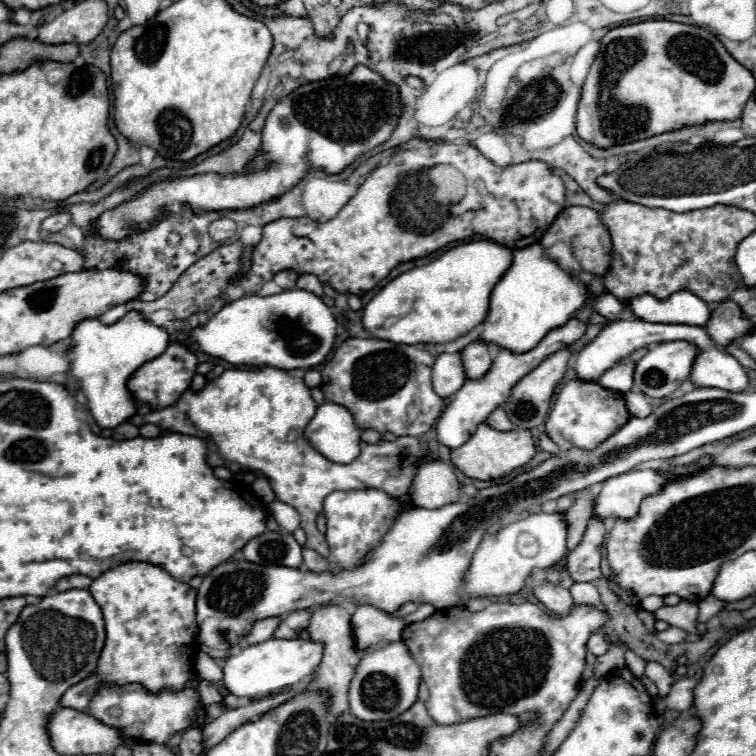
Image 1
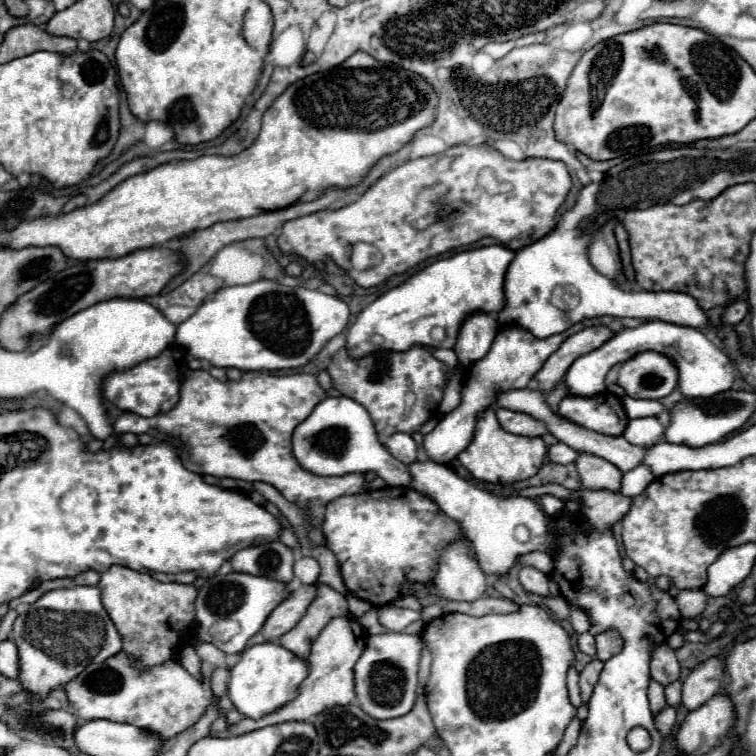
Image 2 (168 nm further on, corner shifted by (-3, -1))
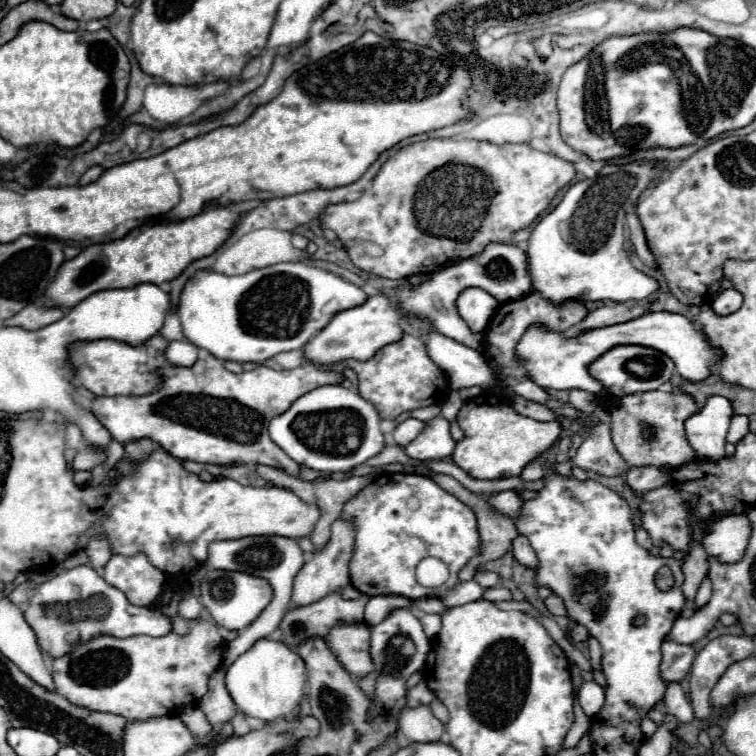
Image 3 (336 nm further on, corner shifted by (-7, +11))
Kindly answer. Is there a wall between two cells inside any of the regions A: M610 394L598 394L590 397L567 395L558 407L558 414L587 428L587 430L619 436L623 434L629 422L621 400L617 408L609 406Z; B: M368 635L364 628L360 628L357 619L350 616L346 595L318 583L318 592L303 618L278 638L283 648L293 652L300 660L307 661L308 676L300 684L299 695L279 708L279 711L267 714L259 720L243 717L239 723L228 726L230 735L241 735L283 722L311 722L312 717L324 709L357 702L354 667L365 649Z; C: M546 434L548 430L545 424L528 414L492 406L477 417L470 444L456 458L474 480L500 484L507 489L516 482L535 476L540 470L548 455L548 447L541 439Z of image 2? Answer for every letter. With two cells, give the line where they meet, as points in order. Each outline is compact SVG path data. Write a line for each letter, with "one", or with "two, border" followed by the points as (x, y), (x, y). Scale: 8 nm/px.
A: one
B: two, border (349, 615), (334, 616), (322, 628), (310, 647), (307, 660)
C: two, border (495, 408), (494, 413), (498, 422), (507, 431), (540, 437)

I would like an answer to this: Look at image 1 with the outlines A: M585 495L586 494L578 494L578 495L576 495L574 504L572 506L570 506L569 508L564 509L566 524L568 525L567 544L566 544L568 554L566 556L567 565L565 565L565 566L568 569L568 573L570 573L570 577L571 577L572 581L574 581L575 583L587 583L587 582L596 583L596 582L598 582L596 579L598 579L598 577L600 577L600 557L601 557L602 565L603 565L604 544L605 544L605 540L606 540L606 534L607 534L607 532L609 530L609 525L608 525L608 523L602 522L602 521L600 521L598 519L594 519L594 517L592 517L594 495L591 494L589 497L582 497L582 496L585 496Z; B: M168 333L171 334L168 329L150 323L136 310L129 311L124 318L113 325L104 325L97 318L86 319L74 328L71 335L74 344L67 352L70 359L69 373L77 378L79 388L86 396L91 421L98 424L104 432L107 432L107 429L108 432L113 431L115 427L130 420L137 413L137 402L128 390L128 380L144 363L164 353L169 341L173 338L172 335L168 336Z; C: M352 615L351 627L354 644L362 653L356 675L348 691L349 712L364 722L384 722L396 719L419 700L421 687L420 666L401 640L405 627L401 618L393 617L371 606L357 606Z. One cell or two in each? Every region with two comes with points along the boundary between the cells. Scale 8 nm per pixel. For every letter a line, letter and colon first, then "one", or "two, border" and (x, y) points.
A: two, border (591, 516), (578, 544), (568, 553)
B: one
C: two, border (400, 640), (384, 642), (367, 648), (362, 653)

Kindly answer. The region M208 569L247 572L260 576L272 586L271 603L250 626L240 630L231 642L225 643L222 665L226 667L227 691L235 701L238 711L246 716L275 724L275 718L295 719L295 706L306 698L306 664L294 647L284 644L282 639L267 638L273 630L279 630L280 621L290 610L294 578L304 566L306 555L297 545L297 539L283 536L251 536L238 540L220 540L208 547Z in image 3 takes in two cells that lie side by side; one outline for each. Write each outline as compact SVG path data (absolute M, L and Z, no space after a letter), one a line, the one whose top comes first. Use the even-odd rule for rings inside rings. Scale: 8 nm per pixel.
M251 536L238 540L220 540L212 542L208 547L208 569L247 572L253 576L260 576L272 586L271 603L250 626L240 630L239 635L231 642L225 643L224 658L237 659L244 657L257 644L276 644L277 638L267 638L273 630L279 630L280 621L290 610L290 601L294 578L304 566L306 555L297 545L297 539L283 536Z
M282 639L276 644L257 644L242 658L224 658L222 665L227 670L227 691L238 711L267 724L275 724L275 718L287 718L287 723L295 719L293 710L301 698L303 702L306 698L307 679L306 664L294 647L287 646Z

